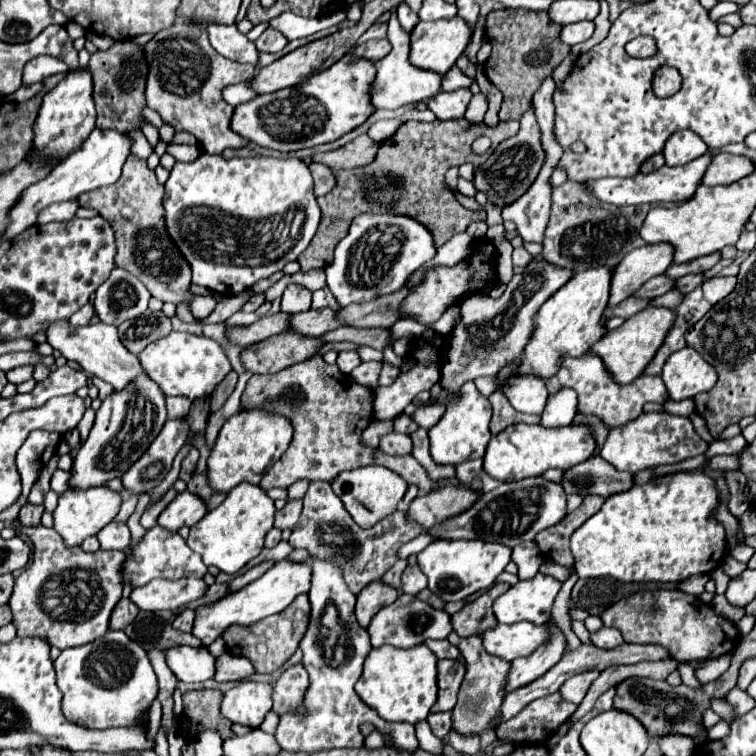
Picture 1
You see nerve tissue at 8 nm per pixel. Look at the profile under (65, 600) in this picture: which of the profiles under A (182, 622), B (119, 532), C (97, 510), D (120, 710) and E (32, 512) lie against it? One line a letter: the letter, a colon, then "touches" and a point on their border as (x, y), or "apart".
A: apart
B: touches (113, 549)
C: touches (63, 540)
D: touches (86, 643)
E: touches (27, 525)

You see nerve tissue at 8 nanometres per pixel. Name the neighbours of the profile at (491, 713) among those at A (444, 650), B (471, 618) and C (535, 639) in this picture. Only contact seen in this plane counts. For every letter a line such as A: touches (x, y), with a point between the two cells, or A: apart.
A: touches (454, 645)
B: touches (465, 636)
C: touches (490, 653)

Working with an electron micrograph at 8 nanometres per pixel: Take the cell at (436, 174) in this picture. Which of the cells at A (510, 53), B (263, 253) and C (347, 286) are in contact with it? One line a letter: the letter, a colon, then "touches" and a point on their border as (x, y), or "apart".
A: touches (509, 120)
B: touches (316, 229)
C: touches (380, 213)

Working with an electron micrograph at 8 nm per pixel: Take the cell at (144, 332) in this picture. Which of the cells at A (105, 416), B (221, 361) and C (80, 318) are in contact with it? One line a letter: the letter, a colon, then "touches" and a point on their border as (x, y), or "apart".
A: apart
B: touches (153, 342)
C: apart

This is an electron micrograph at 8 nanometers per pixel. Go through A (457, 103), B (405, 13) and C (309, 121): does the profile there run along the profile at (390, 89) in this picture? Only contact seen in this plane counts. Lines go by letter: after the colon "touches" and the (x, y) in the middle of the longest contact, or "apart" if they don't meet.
A: touches (433, 96)
B: touches (400, 23)
C: touches (371, 86)

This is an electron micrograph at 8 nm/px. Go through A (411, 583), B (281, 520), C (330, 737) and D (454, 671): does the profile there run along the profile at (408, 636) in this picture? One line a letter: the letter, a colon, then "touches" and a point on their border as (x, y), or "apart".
A: touches (409, 594)
B: apart
C: touches (369, 638)
D: apart

